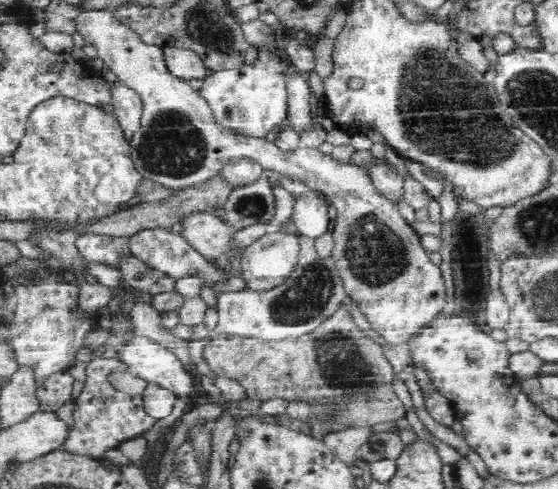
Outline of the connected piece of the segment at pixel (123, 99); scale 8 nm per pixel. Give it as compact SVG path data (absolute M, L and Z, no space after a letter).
M119 80L114 82L116 89L113 91L113 100L111 106L113 112L124 130L126 139L132 139L132 133L141 126L141 117L143 114L143 101L141 97L122 84Z

